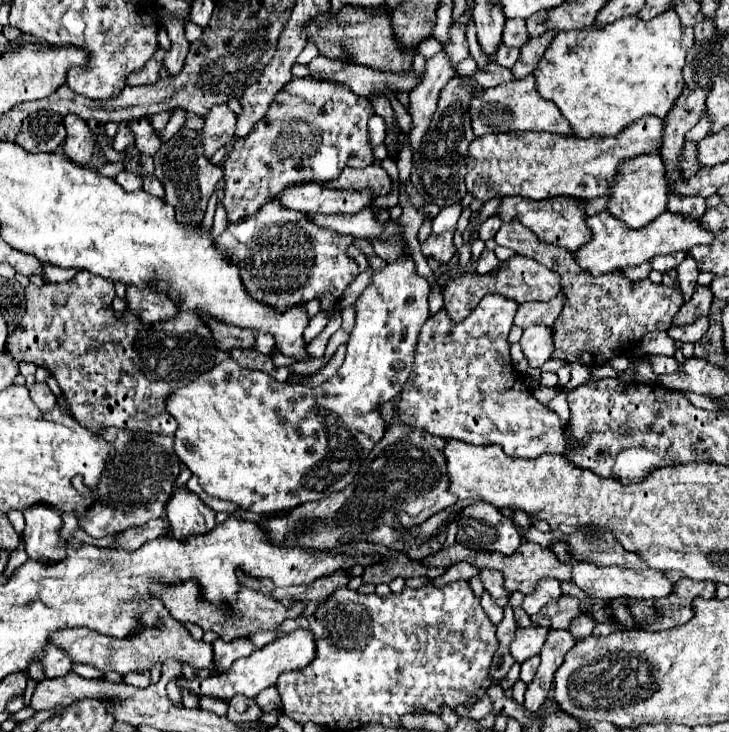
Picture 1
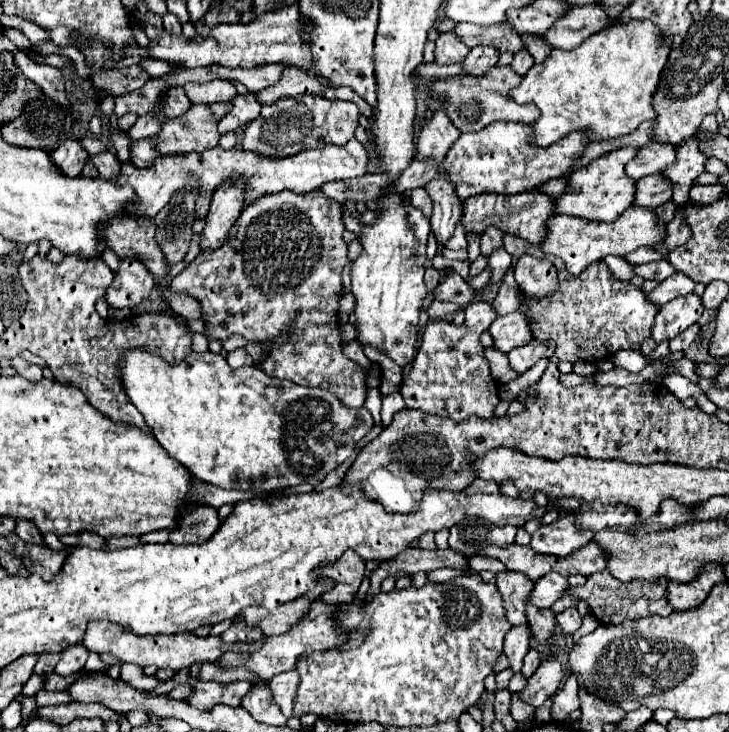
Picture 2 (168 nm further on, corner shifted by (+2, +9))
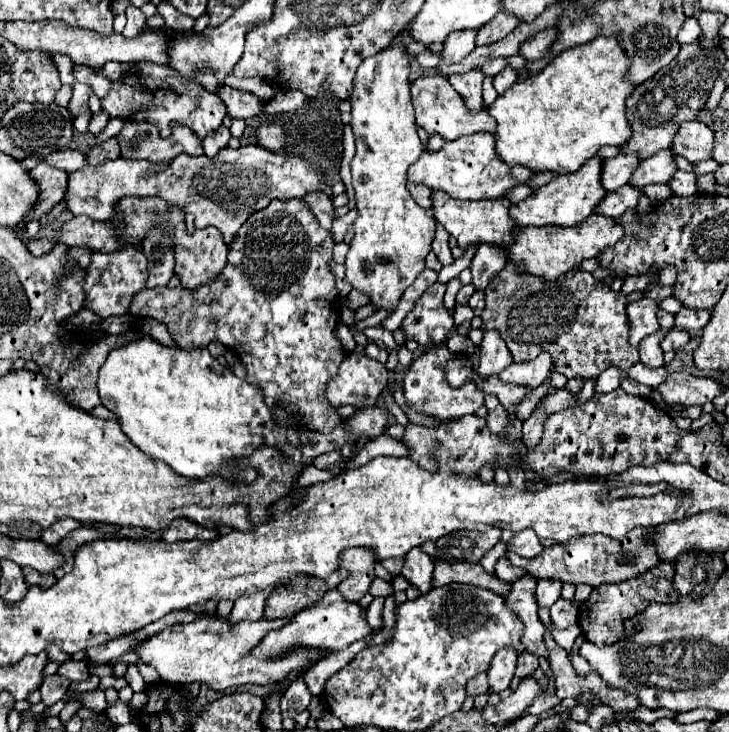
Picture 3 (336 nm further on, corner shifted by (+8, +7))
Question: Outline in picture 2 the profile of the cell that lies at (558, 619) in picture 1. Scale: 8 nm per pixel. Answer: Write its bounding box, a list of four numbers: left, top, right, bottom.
[565,571,673,625]

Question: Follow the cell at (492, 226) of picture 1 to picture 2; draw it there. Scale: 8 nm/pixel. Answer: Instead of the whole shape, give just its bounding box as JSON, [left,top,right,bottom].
[481,227,503,257]

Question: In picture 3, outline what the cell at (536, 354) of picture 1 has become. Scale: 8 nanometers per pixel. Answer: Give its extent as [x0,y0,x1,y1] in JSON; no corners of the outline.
[499,353,551,387]

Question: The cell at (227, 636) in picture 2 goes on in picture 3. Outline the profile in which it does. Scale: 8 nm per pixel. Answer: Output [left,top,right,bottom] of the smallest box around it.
[229,589,271,625]

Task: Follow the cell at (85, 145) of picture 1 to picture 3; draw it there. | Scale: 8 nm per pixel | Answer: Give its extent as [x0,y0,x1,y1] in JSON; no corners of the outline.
[27,163,69,221]

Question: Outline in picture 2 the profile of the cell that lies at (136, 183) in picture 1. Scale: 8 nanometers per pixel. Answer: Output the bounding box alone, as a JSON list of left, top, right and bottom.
[89,151,121,181]

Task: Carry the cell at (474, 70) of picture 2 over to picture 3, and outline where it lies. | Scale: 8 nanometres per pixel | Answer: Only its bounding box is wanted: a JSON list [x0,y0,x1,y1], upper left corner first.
[449,67,485,111]

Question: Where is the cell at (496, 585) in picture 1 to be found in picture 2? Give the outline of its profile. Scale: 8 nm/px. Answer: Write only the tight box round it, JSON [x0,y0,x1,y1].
[497,571,533,625]

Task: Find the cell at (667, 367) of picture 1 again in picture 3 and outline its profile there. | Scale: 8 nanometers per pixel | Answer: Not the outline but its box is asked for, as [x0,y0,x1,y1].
[627,297,659,347]

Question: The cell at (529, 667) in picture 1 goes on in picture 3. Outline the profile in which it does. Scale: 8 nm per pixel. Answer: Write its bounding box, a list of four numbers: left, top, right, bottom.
[515,653,539,679]

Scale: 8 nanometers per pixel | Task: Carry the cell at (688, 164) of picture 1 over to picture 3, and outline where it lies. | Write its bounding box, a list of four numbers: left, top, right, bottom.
[603,153,639,191]

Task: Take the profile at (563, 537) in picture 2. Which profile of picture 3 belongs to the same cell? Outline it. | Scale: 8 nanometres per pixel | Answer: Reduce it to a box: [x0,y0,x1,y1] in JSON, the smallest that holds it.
[509,529,543,557]

